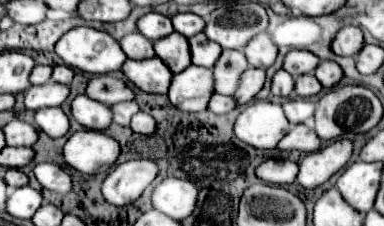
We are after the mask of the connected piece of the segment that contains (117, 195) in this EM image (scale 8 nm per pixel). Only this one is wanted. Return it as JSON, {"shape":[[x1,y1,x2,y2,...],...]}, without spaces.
{"shape":[[134,159,114,167,102,183,104,199,118,207,134,203,156,179,158,171,158,163,150,159]]}

